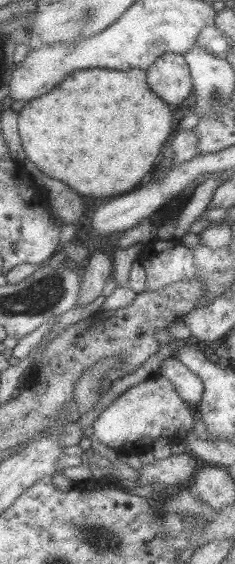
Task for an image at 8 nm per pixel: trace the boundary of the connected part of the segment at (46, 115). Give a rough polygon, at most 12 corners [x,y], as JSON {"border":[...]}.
{"border":[[183,54],[78,70],[18,112],[27,161],[133,191],[193,90]]}

